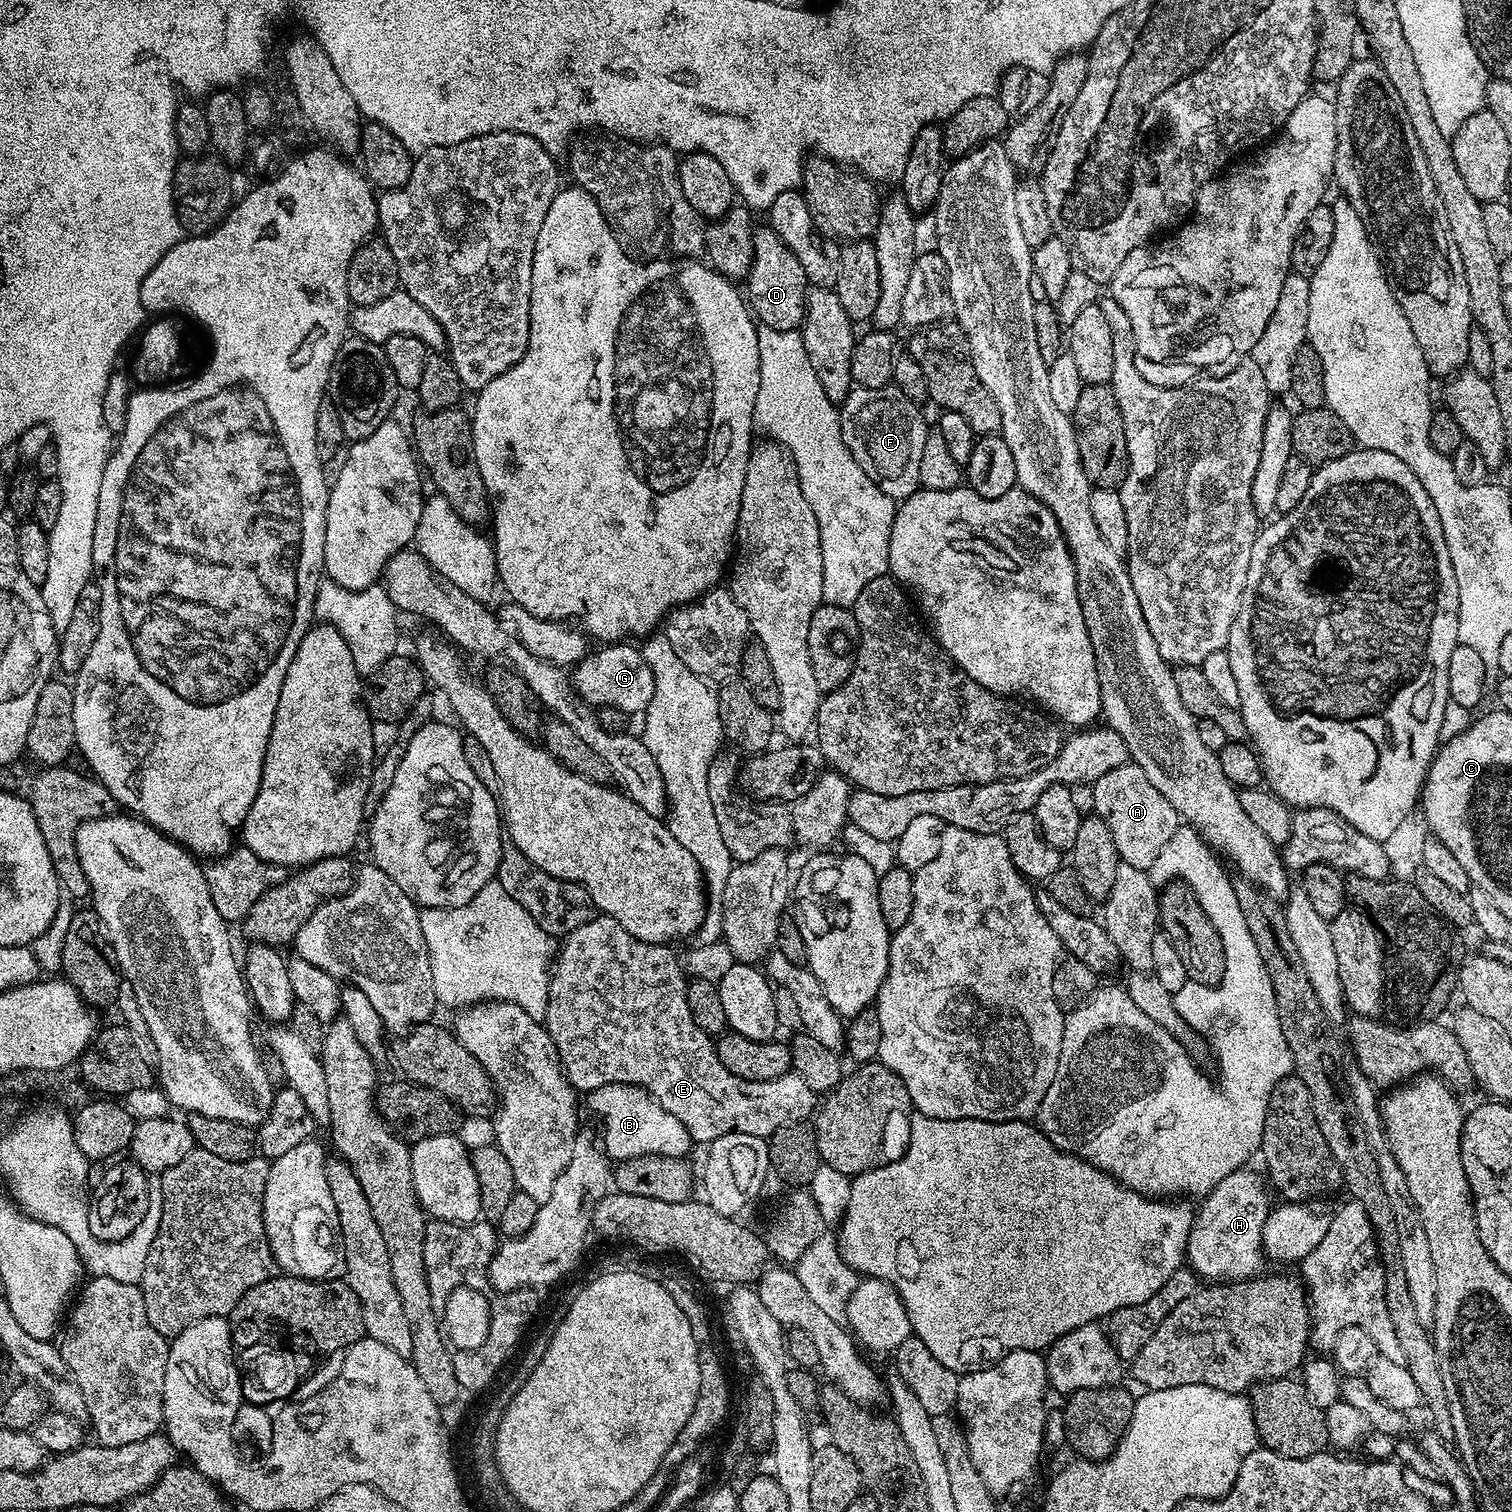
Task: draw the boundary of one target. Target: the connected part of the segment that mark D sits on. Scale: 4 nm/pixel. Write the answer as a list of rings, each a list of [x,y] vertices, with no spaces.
[[[761,227],[754,237],[754,258],[746,277],[746,303],[755,319],[760,324],[774,330],[791,332],[804,323],[804,304],[808,301],[809,282],[806,270],[794,258],[794,250],[778,238],[771,227]]]

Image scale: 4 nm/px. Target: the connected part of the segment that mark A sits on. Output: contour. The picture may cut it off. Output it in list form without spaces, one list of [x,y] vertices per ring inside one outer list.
[[[1131,762],[1106,770],[1106,774],[1090,786],[1090,792],[1091,811],[1110,826],[1110,835],[1114,837],[1114,846],[1118,846],[1121,861],[1135,868],[1150,869],[1154,858],[1162,854],[1162,846],[1170,842],[1174,830],[1180,827],[1180,813],[1166,802],[1165,796],[1151,784],[1150,778],[1146,778],[1146,773]]]

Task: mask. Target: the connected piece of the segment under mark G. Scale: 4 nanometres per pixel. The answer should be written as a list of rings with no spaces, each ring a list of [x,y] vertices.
[[[612,642],[588,655],[571,669],[570,679],[577,696],[593,709],[617,708],[629,714],[643,714],[654,698],[654,674],[640,653],[639,647],[631,648],[628,642]]]

